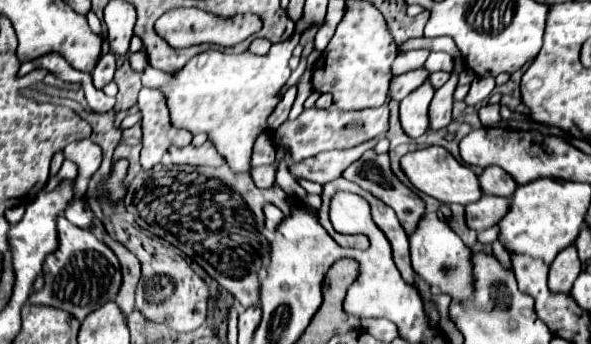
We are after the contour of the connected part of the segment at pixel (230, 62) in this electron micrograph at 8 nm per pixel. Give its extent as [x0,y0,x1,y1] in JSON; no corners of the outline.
[141,34,301,172]

